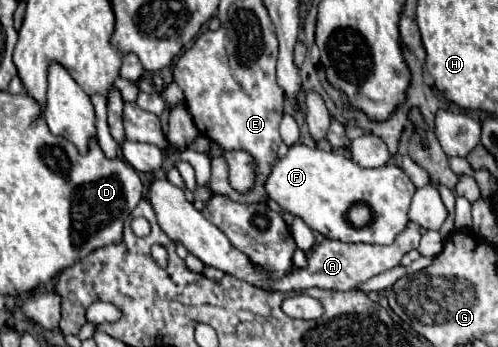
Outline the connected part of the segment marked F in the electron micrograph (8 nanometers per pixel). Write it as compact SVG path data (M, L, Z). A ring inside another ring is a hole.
M294 144L290 146L286 158L278 160L272 166L272 174L266 182L266 192L288 214L300 216L312 230L324 234L326 238L334 238L340 242L392 244L410 222L408 208L416 186L396 164L362 168L342 154ZM360 202L372 208L372 220L366 226L356 228L346 218L346 214L354 204Z

